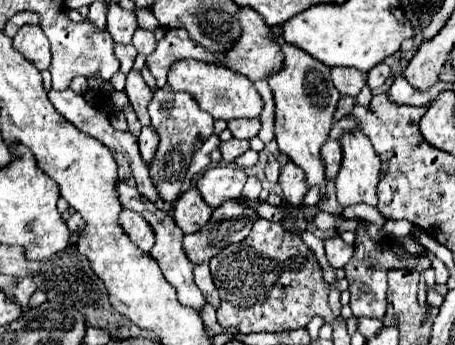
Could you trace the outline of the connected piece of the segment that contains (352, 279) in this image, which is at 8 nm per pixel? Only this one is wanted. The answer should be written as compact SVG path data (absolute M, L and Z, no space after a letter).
M359 225L355 229L355 255L349 259L345 265L347 281L349 281L349 291L351 291L351 309L355 317L373 317L373 319L383 319L387 303L385 303L385 291L387 291L387 269L391 267L409 267L413 259L401 259L393 253L393 245L387 239L371 239L367 235L365 225Z

